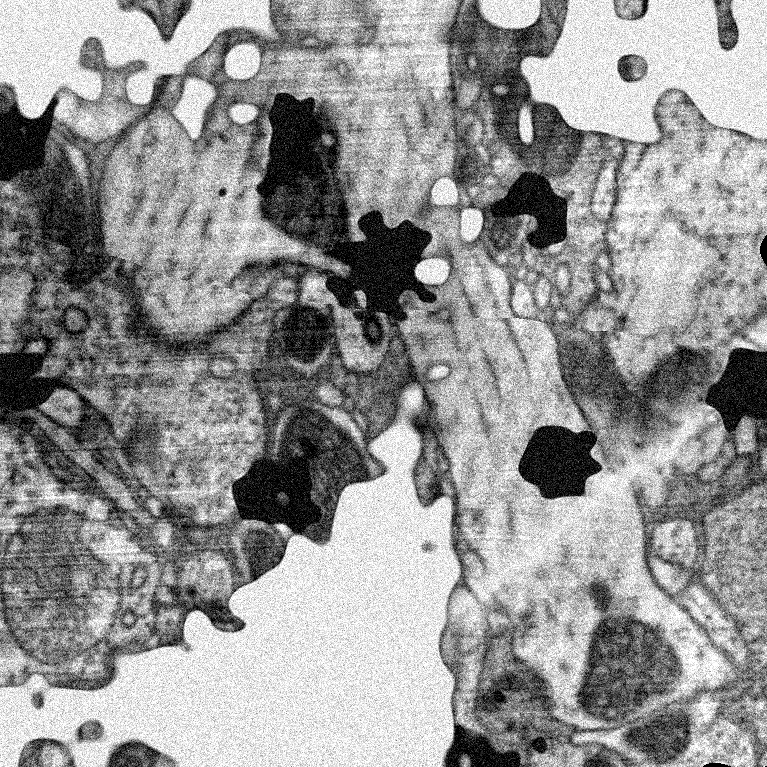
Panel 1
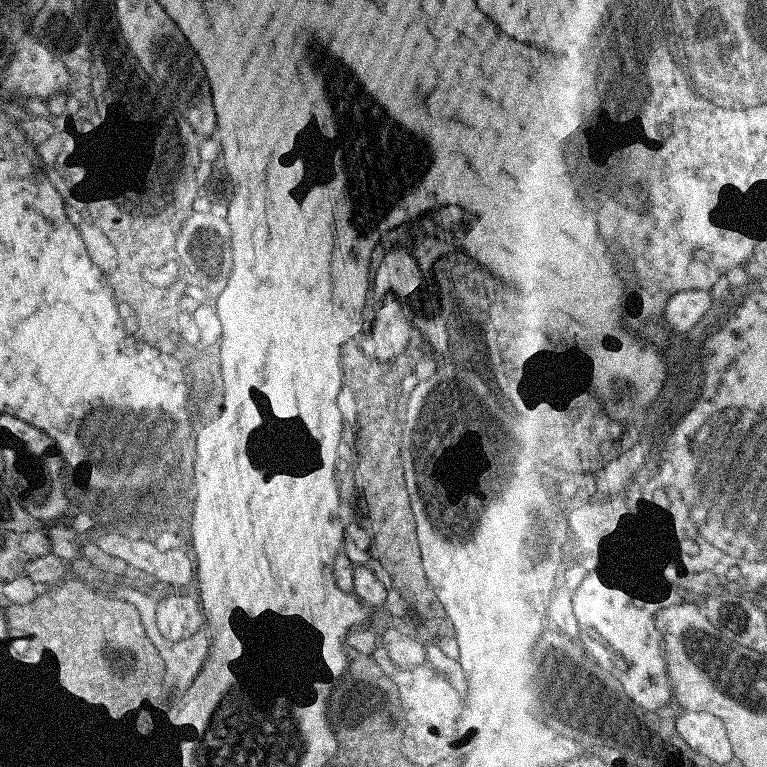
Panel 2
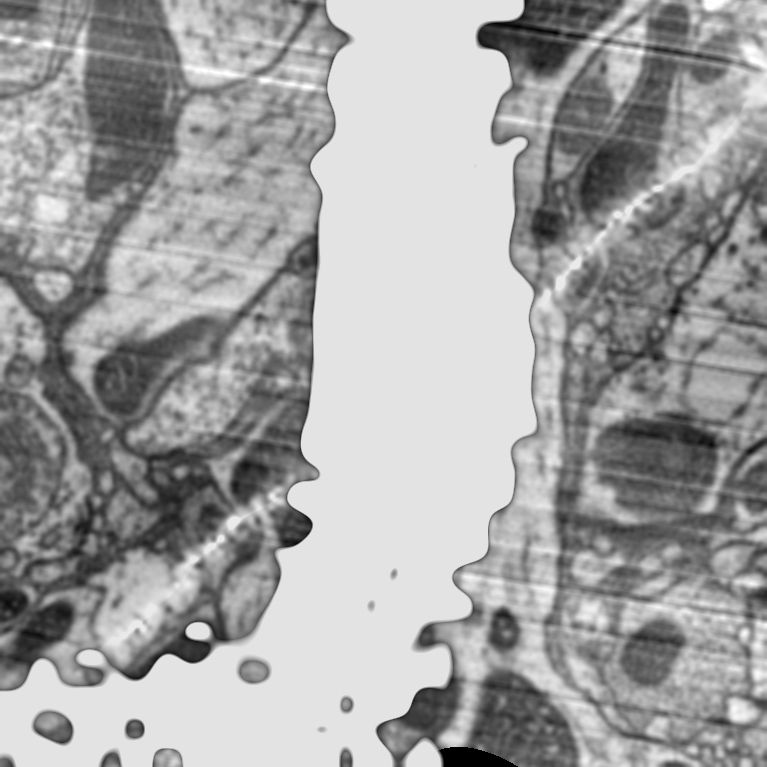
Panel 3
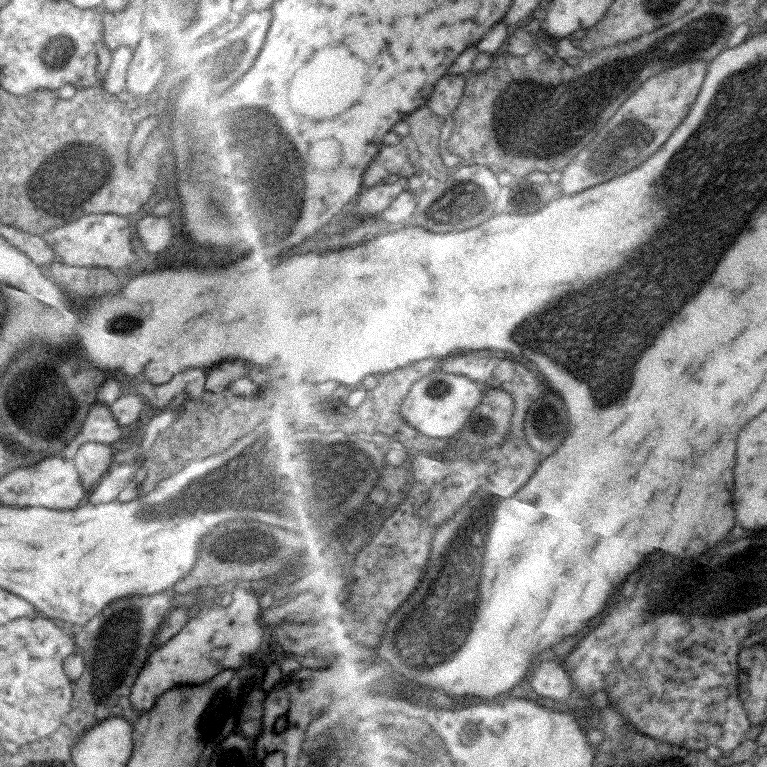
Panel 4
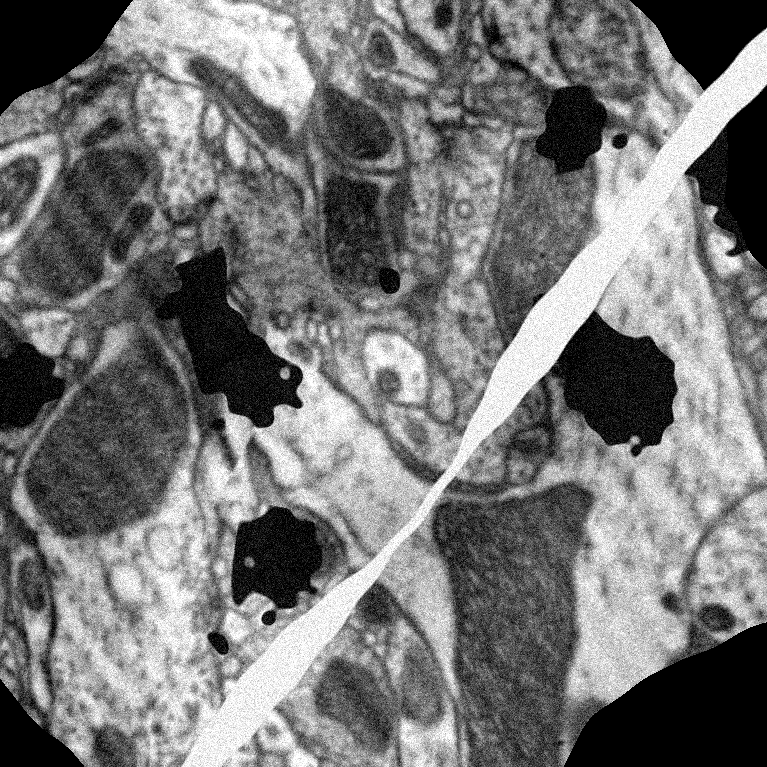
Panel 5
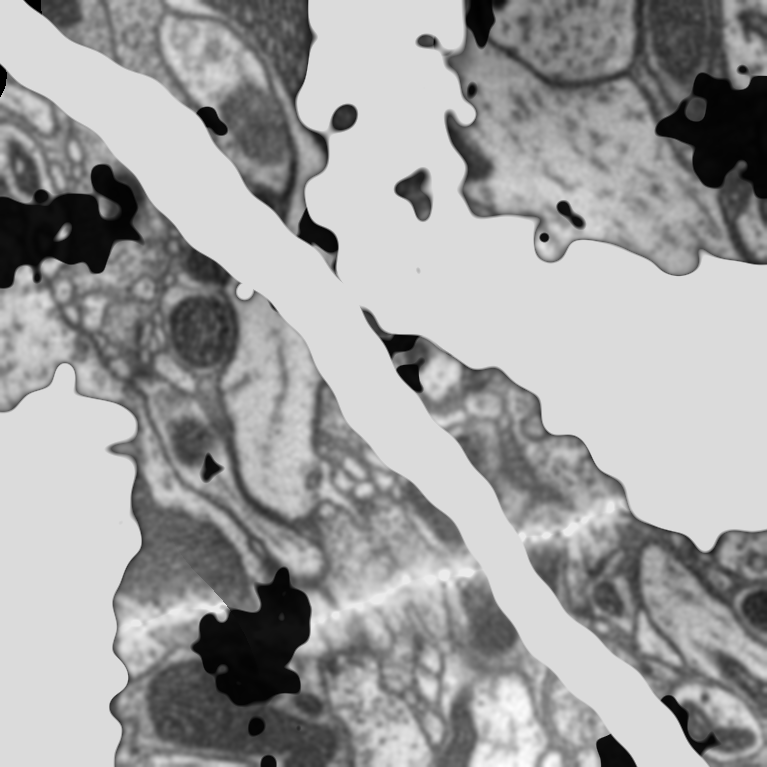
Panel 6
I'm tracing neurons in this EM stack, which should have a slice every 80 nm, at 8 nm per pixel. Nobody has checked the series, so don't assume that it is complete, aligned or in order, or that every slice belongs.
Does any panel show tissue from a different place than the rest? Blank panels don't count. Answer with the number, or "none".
none

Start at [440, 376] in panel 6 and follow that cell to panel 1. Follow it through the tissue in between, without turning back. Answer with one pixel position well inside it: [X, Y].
[362, 330]

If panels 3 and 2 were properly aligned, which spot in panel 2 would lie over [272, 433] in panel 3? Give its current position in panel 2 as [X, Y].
[473, 419]

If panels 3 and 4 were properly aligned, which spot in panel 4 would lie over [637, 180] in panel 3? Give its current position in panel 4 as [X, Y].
[557, 102]

